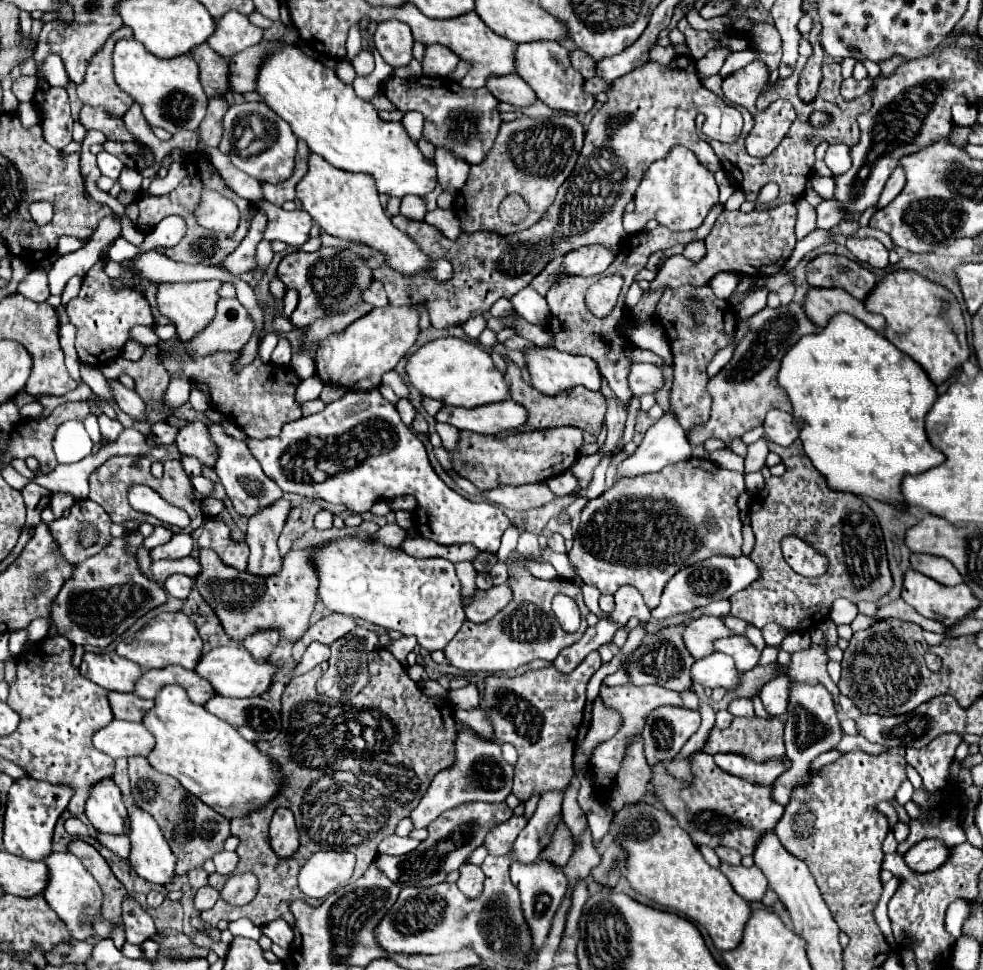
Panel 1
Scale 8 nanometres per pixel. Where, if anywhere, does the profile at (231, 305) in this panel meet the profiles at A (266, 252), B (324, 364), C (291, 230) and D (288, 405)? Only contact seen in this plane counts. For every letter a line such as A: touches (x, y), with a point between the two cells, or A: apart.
A: apart
B: apart
C: apart
D: touches (210, 352)

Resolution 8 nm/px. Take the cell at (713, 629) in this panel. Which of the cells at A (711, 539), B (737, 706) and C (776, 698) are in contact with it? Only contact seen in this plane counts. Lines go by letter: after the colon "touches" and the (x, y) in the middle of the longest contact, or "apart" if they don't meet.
A: apart
B: apart
C: apart

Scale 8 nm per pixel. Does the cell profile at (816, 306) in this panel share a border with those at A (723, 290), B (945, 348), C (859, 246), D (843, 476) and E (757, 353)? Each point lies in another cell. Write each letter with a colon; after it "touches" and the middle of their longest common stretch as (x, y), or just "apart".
A: apart
B: touches (876, 313)
C: apart
D: touches (855, 318)
E: touches (809, 317)

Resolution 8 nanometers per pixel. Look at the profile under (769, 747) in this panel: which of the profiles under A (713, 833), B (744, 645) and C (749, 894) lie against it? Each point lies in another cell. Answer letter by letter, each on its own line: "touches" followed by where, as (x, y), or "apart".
A: touches (705, 752)
B: apart
C: apart

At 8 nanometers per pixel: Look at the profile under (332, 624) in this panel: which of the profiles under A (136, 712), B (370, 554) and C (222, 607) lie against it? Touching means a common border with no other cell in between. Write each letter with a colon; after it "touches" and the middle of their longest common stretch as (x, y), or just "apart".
A: apart
B: touches (344, 614)
C: touches (303, 634)

